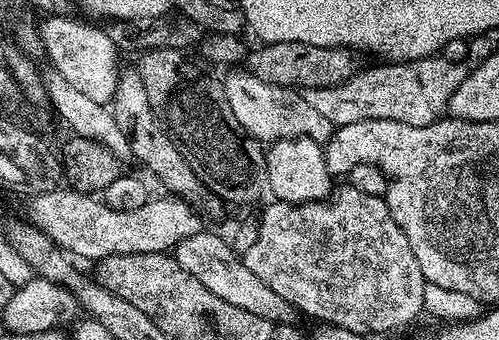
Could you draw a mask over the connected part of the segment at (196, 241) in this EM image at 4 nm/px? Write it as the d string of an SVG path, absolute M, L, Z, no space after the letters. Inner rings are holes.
M205 228L198 229L195 236L187 236L183 241L177 243L175 247L175 257L177 263L199 284L204 284L210 292L215 292L215 296L220 296L227 300L227 304L235 304L235 308L247 308L247 312L254 316L263 316L263 320L272 322L289 322L291 307L283 296L279 296L272 288L267 288L251 268L247 268L244 257L233 249L228 241L225 242L217 234L208 234Z

